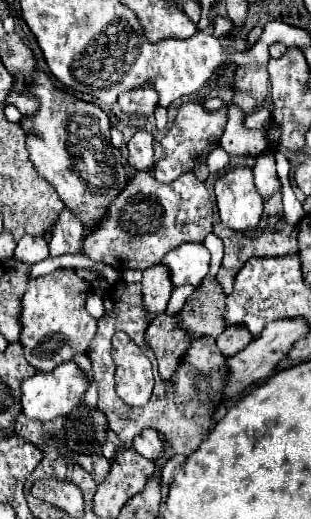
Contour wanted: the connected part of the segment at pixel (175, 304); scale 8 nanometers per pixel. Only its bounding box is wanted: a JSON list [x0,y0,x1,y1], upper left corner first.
[165,287,195,315]

